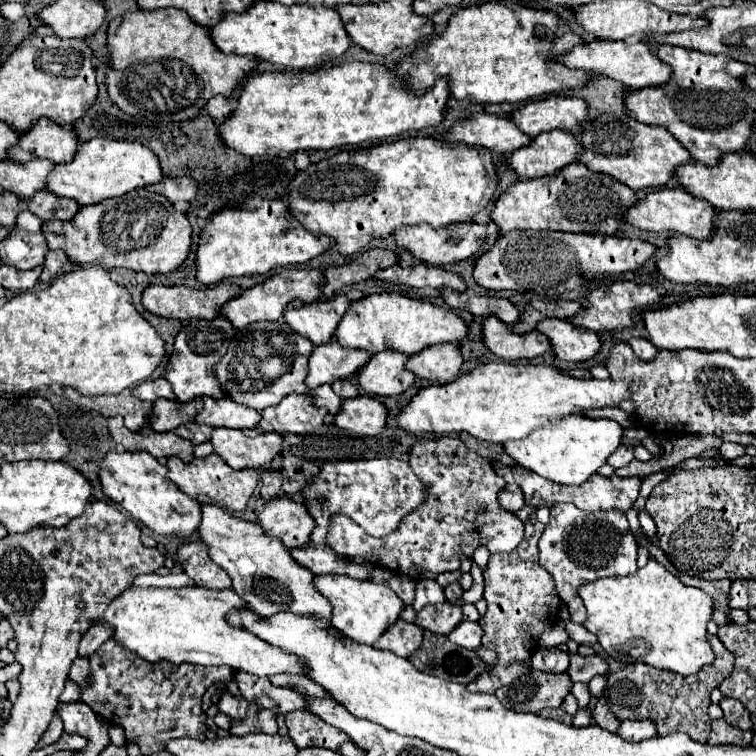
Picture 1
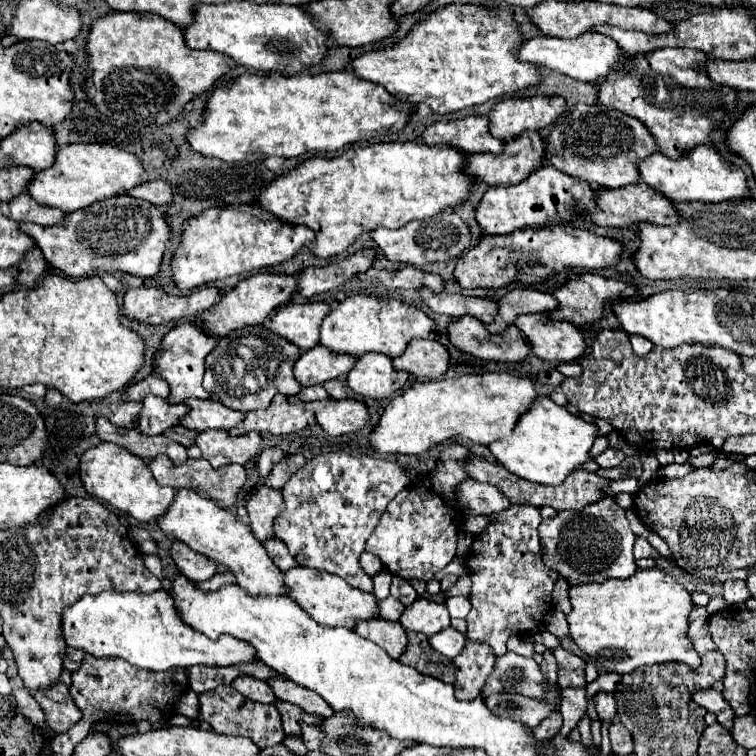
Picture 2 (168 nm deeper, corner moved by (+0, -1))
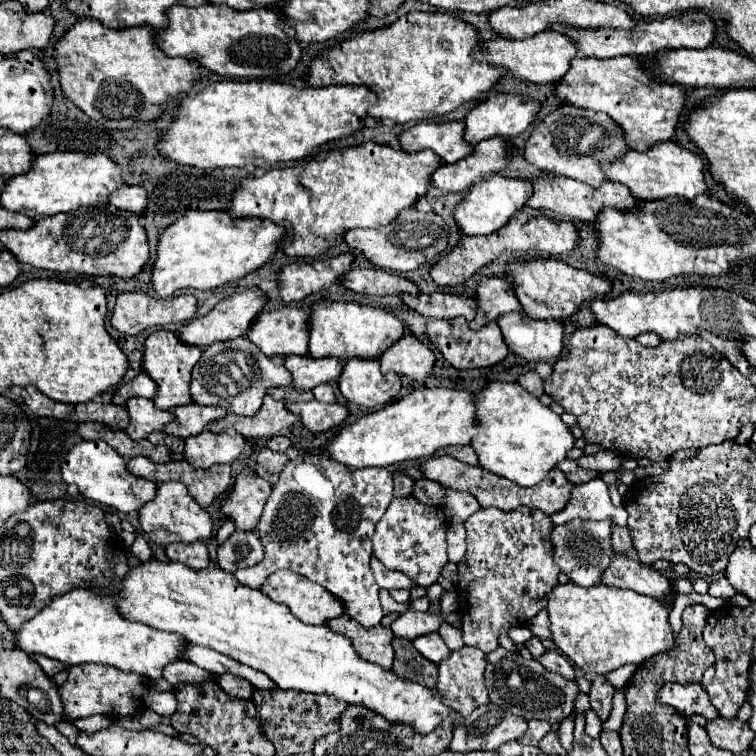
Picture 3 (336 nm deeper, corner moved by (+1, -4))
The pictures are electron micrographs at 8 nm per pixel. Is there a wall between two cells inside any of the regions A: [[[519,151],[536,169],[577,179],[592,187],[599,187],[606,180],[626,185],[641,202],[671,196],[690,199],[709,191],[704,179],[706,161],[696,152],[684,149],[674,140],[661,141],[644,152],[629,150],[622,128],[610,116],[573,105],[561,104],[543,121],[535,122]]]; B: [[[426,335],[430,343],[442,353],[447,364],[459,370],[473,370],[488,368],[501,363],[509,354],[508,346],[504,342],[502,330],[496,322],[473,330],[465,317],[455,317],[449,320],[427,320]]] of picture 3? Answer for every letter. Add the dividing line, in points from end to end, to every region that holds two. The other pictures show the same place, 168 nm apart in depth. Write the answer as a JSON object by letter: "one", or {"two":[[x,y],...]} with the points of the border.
{"A":{"two":[[628,150],[615,159],[606,161],[599,167],[607,179]]},"B":"one"}

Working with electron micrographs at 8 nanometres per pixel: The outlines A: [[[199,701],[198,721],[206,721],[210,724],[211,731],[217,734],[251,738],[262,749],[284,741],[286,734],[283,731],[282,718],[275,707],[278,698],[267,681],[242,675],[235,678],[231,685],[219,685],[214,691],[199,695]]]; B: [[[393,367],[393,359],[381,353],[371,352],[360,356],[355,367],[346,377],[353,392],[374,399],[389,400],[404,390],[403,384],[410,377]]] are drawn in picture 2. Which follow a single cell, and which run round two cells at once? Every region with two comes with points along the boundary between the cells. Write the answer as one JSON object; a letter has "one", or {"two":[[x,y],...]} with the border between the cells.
{"A":{"two":[[229,685],[253,701],[274,705]]},"B":"one"}

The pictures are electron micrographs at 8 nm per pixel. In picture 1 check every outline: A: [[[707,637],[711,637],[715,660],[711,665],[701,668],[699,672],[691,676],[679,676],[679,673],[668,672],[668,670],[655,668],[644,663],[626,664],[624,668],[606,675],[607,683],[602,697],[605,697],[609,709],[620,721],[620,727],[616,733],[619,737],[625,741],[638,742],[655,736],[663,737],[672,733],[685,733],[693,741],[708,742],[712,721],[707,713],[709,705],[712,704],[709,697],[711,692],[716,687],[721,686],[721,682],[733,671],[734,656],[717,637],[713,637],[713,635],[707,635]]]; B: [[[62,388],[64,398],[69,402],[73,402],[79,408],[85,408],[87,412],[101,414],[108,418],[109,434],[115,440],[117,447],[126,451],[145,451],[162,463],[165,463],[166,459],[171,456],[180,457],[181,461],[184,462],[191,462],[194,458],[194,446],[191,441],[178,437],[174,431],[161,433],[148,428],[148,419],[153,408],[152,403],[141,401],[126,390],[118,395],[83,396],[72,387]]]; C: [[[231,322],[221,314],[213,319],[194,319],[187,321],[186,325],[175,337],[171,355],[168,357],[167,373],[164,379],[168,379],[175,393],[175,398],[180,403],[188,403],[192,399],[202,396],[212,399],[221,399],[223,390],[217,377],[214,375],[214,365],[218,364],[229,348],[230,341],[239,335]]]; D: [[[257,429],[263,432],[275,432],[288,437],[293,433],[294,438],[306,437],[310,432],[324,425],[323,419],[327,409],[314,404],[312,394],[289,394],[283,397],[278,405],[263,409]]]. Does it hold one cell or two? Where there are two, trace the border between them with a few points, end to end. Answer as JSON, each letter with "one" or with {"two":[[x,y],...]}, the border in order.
{"A":{"two":[[620,722],[623,719],[649,719],[655,725],[656,735]]},"B":{"two":[[108,418],[119,415],[123,423],[131,430],[147,428]]},"C":"one","D":"one"}

